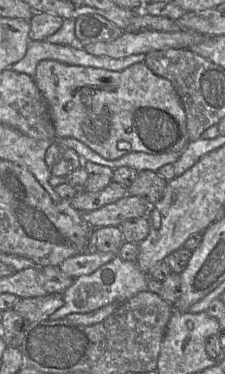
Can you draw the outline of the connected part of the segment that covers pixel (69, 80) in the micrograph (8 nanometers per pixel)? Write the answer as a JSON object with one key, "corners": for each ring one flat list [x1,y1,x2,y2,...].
{"corners":[[45,59,38,63,33,79,48,105,57,136,77,139,107,160,115,160,131,152,144,152,152,155,182,153,190,142,186,127,186,114,180,97,169,80,155,75,144,62,135,63,121,71,110,71]]}

